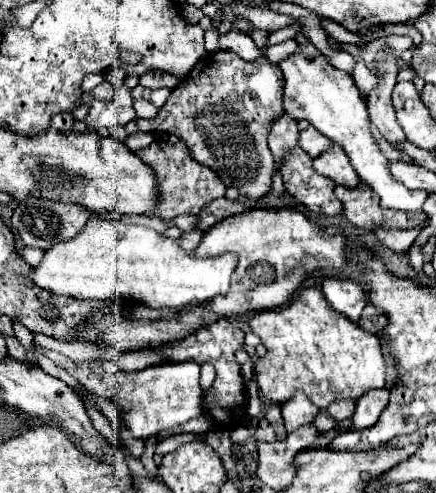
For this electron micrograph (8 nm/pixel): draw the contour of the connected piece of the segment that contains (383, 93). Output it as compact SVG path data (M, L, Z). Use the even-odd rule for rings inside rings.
M392 54L390 56L390 60L386 60L386 64L382 64L382 72L384 72L384 78L378 82L378 86L368 94L368 108L370 108L370 120L372 120L372 124L380 130L380 134L398 150L398 152L402 152L400 150L400 144L402 142L406 142L406 134L404 134L404 130L400 128L400 124L398 124L398 120L396 120L396 114L394 114L394 106L392 106L392 100L390 100L390 94L392 94L392 88L394 88L394 84L396 84L396 74L398 74L398 66L396 66L396 56Z

